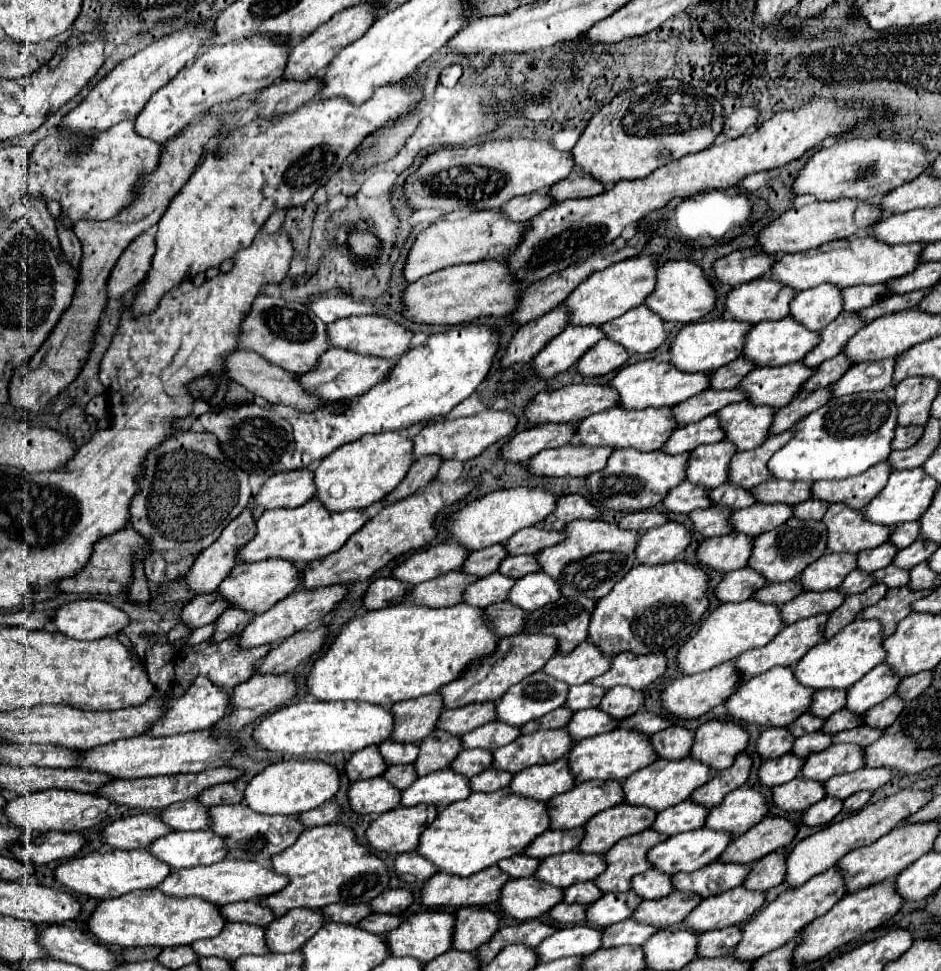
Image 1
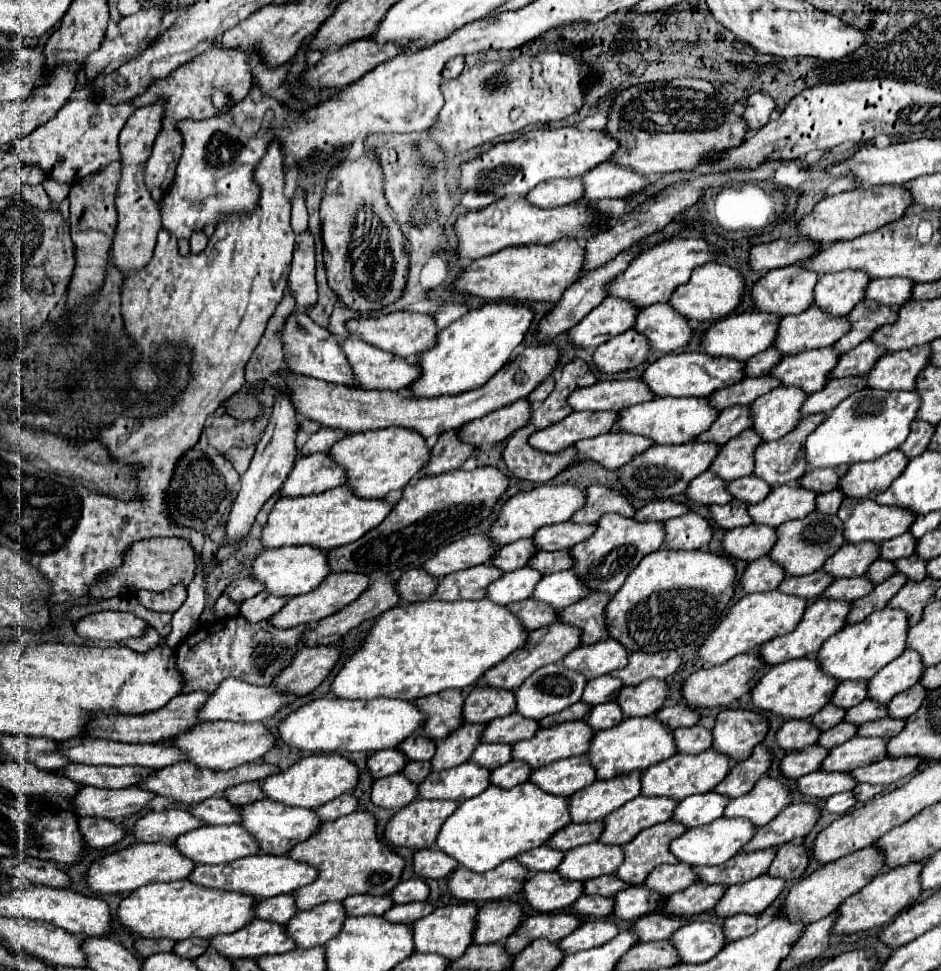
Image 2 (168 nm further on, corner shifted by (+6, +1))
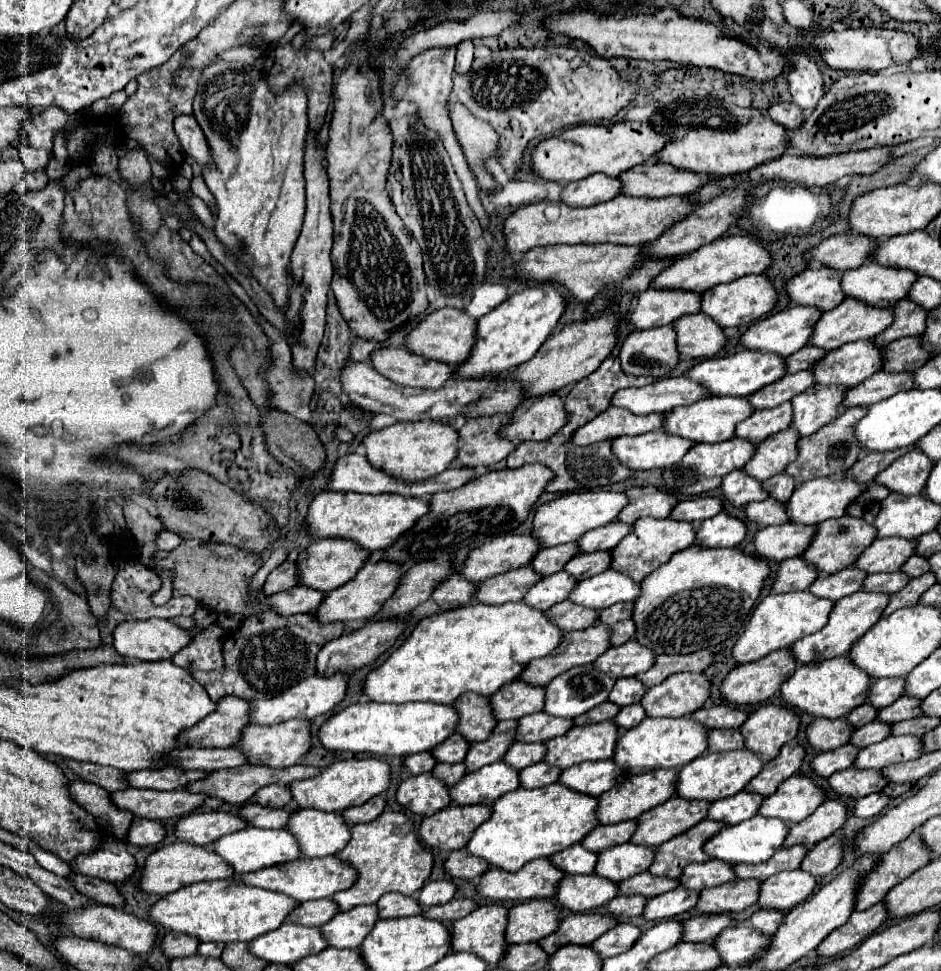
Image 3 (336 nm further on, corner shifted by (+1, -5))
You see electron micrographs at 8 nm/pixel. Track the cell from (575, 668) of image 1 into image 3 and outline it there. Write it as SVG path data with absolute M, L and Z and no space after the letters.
M629 640L623 646L609 648L603 652L593 666L611 678L625 678L647 672L653 666L653 652L643 648L637 640Z

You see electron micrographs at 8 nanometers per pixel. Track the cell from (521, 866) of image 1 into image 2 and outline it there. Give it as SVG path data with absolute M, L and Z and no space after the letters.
M540 846L538 850L528 850L526 854L520 854L516 860L522 862L532 872L556 870L558 864L564 860L564 852L554 850L550 846Z

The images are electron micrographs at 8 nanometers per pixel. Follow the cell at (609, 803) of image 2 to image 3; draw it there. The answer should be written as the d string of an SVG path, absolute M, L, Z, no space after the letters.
M651 770L645 774L637 774L637 776L629 776L623 784L617 784L615 788L611 788L609 792L603 792L597 800L597 820L599 824L617 824L628 820L635 820L637 816L641 816L645 810L663 804L665 800L669 800L671 796L675 796L675 778L677 770Z

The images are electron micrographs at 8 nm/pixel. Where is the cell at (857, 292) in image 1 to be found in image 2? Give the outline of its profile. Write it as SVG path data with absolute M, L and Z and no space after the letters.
M878 278L866 288L866 298L888 306L904 306L912 298L914 282L910 278Z

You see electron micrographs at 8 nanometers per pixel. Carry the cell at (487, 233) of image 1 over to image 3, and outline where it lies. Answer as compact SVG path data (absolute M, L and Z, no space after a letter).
M617 196L615 200L601 202L589 208L569 208L565 204L559 204L559 216L551 220L545 216L545 206L549 206L549 202L527 204L505 218L503 238L509 254L527 252L535 246L547 244L643 244L655 240L665 228L669 228L673 222L683 220L695 210L695 206L685 200L685 196L669 196L657 200Z

